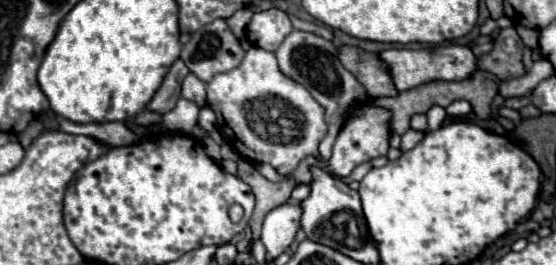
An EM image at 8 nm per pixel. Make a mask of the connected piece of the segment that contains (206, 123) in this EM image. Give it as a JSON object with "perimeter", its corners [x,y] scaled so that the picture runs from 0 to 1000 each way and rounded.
{"perimeter":[[[367,404],[367,411],[360,419],[356,479],[360,479],[360,487],[367,487],[371,502],[378,502],[378,494],[385,494],[385,487],[388,487],[388,434],[385,434],[385,419],[381,419],[378,404]]]}

